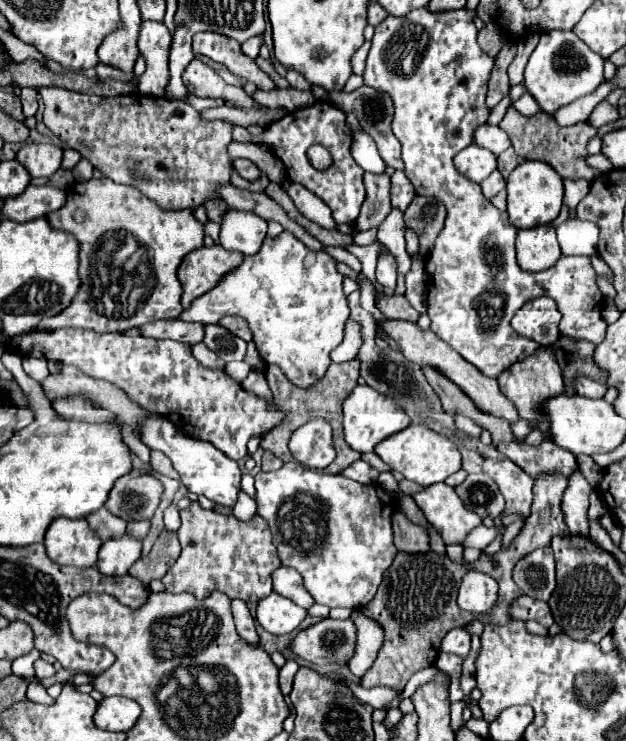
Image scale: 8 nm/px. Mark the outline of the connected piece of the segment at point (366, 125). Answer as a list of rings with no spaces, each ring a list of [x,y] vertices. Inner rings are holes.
[[[364,84],[364,86],[356,88],[354,92],[328,92],[328,100],[330,100],[332,104],[336,104],[340,110],[344,110],[344,112],[354,112],[354,114],[356,114],[356,118],[358,118],[362,130],[368,132],[368,134],[374,138],[374,142],[378,144],[378,152],[380,152],[382,160],[384,160],[388,166],[392,166],[392,168],[396,168],[396,170],[402,170],[402,168],[404,168],[404,164],[402,164],[402,160],[400,160],[400,142],[396,140],[396,136],[394,136],[394,132],[392,132],[394,104],[392,104],[392,98],[386,96],[386,92],[380,92],[380,90],[376,90],[376,88],[368,88],[368,86]]]

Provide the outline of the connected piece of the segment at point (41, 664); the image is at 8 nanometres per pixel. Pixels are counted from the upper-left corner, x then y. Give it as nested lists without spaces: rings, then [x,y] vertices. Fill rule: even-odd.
[[[38,658],[38,660],[36,660],[34,663],[34,669],[35,675],[40,679],[51,677],[56,674],[54,666],[48,662],[44,662],[42,658]]]

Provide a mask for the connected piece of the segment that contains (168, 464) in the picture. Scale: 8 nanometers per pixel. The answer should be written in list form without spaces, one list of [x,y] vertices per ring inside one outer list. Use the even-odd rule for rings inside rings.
[[[152,450],[152,460],[150,460],[150,464],[152,464],[152,468],[156,470],[156,472],[160,472],[160,474],[164,474],[164,476],[170,476],[170,478],[174,478],[174,480],[178,480],[180,478],[180,474],[174,470],[174,466],[172,466],[172,460],[164,454],[164,452],[160,452],[160,450]]]

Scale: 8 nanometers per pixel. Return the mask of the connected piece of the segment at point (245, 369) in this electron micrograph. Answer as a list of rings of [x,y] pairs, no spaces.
[[[230,362],[230,364],[226,364],[226,370],[230,376],[234,376],[236,382],[242,382],[248,376],[250,366],[246,362]]]

